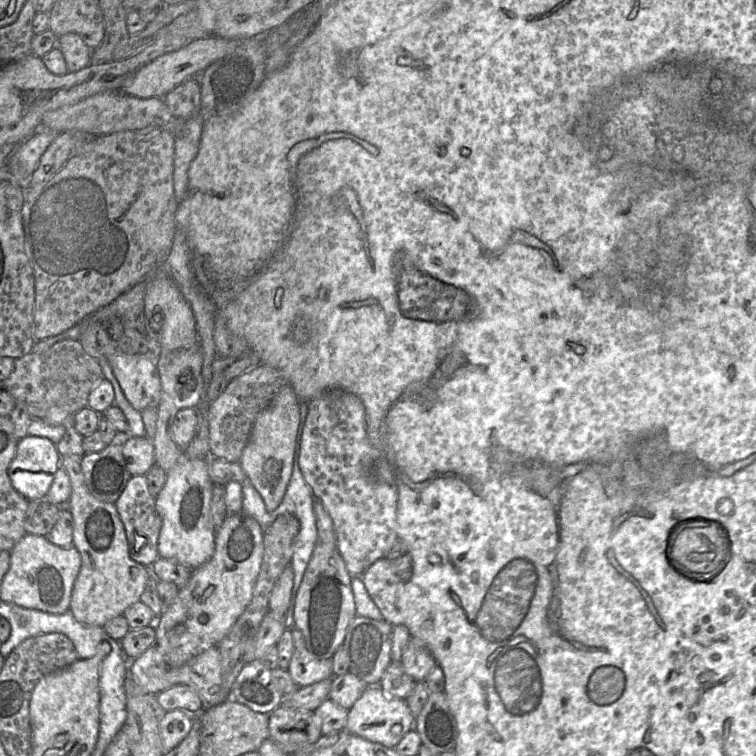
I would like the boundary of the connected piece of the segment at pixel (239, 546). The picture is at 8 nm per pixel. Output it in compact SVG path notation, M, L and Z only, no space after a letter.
M243 512L226 515L216 532L215 551L211 559L192 570L188 583L179 589L174 602L155 620L154 645L169 667L180 667L208 648L218 646L251 601L263 553L263 530L259 523Z

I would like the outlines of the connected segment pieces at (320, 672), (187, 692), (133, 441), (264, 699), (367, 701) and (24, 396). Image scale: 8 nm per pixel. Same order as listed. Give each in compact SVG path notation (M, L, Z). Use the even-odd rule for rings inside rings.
M292 629L293 655L287 669L294 683L306 687L325 679L332 679L333 661L330 659L317 659L307 649L302 632Z
M184 684L176 685L162 691L156 695L156 700L164 712L181 710L194 717L204 710L195 690Z
M125 436L123 439L123 457L129 473L146 475L155 465L152 439L147 437Z
M259 660L243 667L231 690L231 698L235 702L263 714L270 714L280 707L283 696L271 669Z
M380 685L369 686L348 710L345 731L387 748L395 748L400 740L414 729L415 719L405 699L387 695Z
M64 340L51 345L43 352L30 351L15 359L14 368L3 380L8 392L32 419L43 419L50 408L59 407L74 415L87 407L91 391L103 380L99 362L91 357L78 340Z

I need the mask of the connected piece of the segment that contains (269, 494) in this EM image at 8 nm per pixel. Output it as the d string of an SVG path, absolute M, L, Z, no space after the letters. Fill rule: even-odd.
M286 384L256 418L239 460L247 480L259 492L269 512L280 505L292 474L300 402L293 387Z

